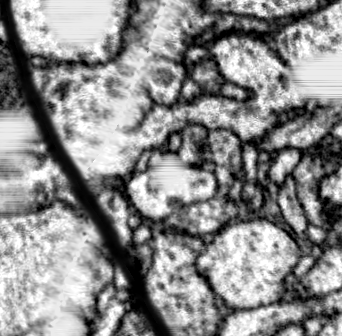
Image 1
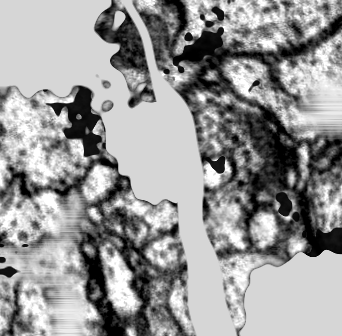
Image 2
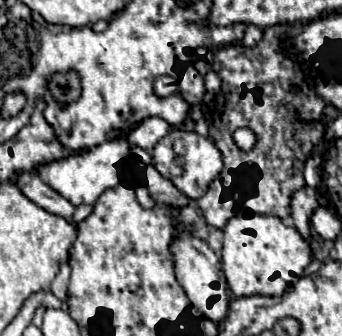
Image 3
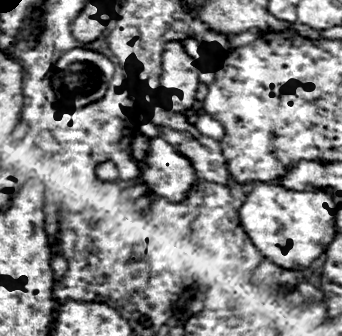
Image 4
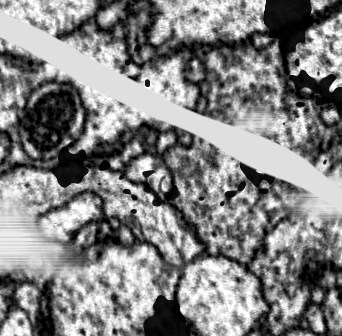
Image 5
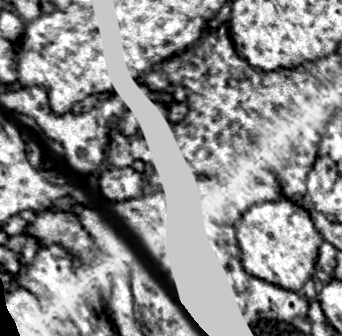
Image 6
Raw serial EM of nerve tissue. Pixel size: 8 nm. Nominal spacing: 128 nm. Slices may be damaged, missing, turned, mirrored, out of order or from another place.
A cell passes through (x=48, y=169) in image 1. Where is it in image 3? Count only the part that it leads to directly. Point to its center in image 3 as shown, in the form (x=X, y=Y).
(x=82, y=179)

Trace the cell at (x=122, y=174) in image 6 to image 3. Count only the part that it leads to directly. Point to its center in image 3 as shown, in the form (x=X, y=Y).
(x=196, y=163)

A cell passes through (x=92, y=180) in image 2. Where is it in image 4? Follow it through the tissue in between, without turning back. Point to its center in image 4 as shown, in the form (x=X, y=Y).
(x=141, y=145)

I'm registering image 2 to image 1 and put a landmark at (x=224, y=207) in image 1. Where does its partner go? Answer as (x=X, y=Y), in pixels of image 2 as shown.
(x=226, y=234)

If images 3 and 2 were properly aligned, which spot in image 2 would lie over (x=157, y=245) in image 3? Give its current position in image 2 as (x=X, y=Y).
(x=103, y=290)

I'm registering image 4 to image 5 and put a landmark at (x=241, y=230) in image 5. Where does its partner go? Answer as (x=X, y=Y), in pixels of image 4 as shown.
(x=219, y=255)

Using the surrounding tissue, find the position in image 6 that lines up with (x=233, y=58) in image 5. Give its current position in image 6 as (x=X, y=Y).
(x=190, y=59)

